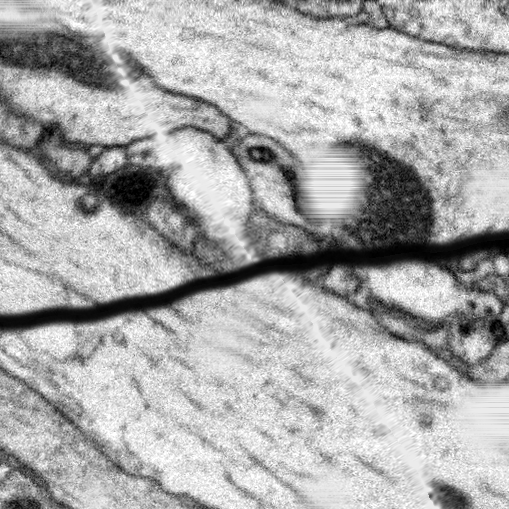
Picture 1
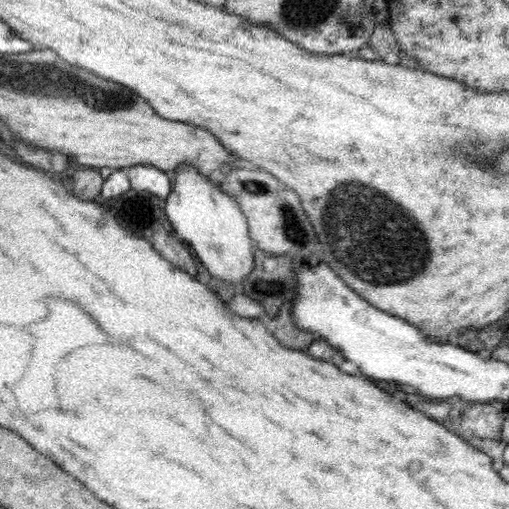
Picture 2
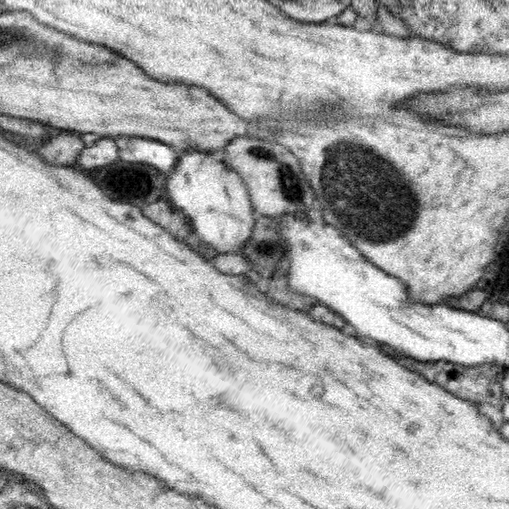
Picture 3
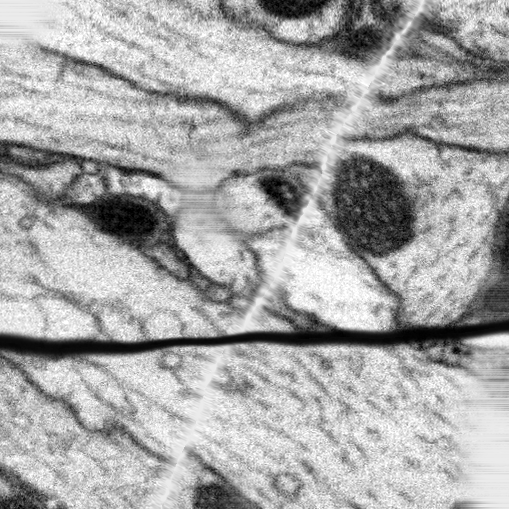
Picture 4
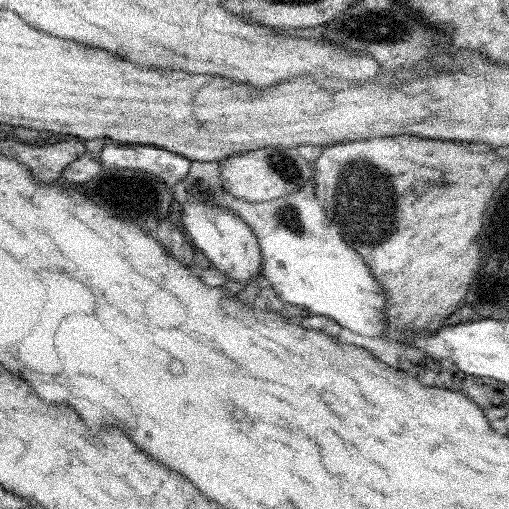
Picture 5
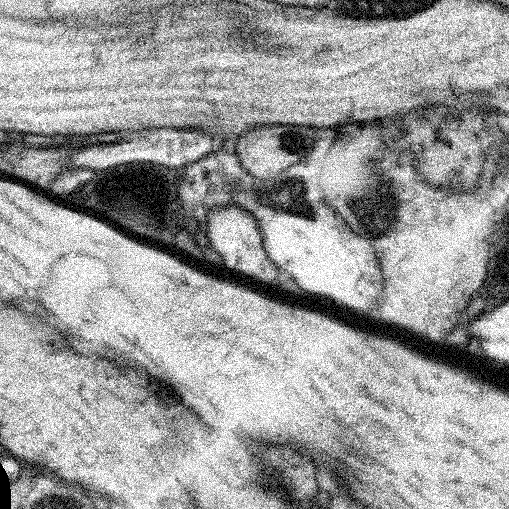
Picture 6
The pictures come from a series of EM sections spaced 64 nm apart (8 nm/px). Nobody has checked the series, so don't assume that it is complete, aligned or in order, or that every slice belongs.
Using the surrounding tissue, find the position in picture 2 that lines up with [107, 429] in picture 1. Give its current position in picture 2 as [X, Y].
[107, 477]

